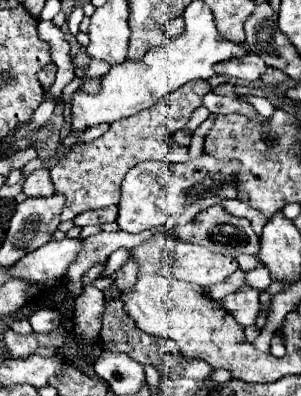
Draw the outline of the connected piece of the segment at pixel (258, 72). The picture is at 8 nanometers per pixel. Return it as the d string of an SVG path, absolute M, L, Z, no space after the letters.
M248 52L242 58L230 58L226 62L216 64L214 72L216 74L224 74L224 76L232 76L232 78L254 82L254 80L258 80L266 72L266 68L268 66L264 64L264 60L260 60L260 56L256 56L254 52Z

